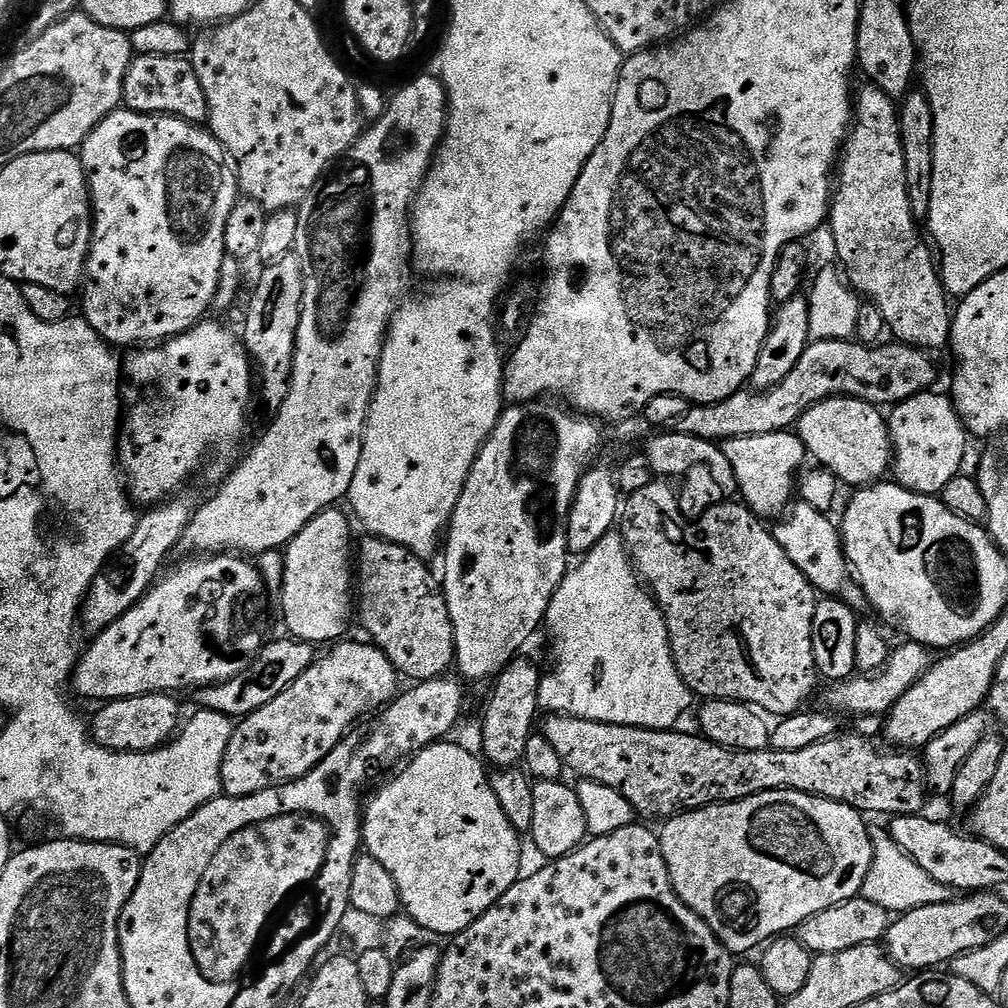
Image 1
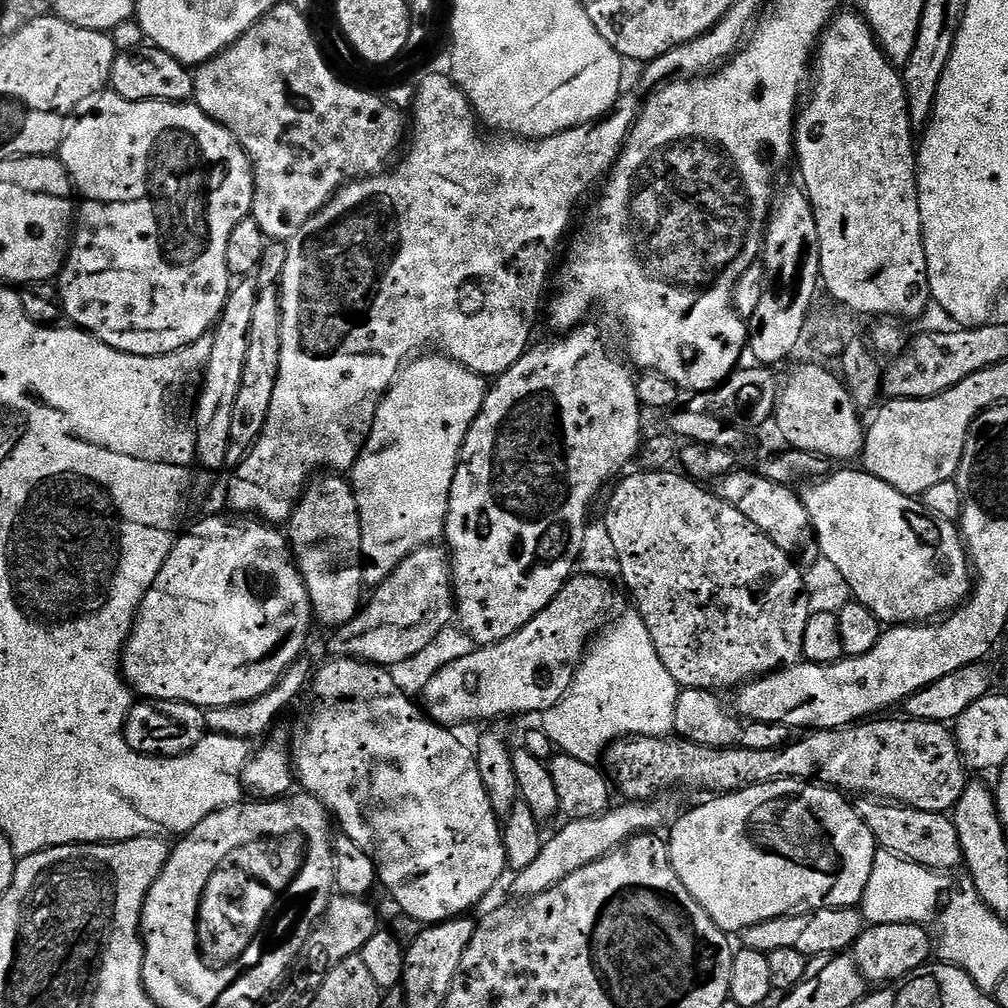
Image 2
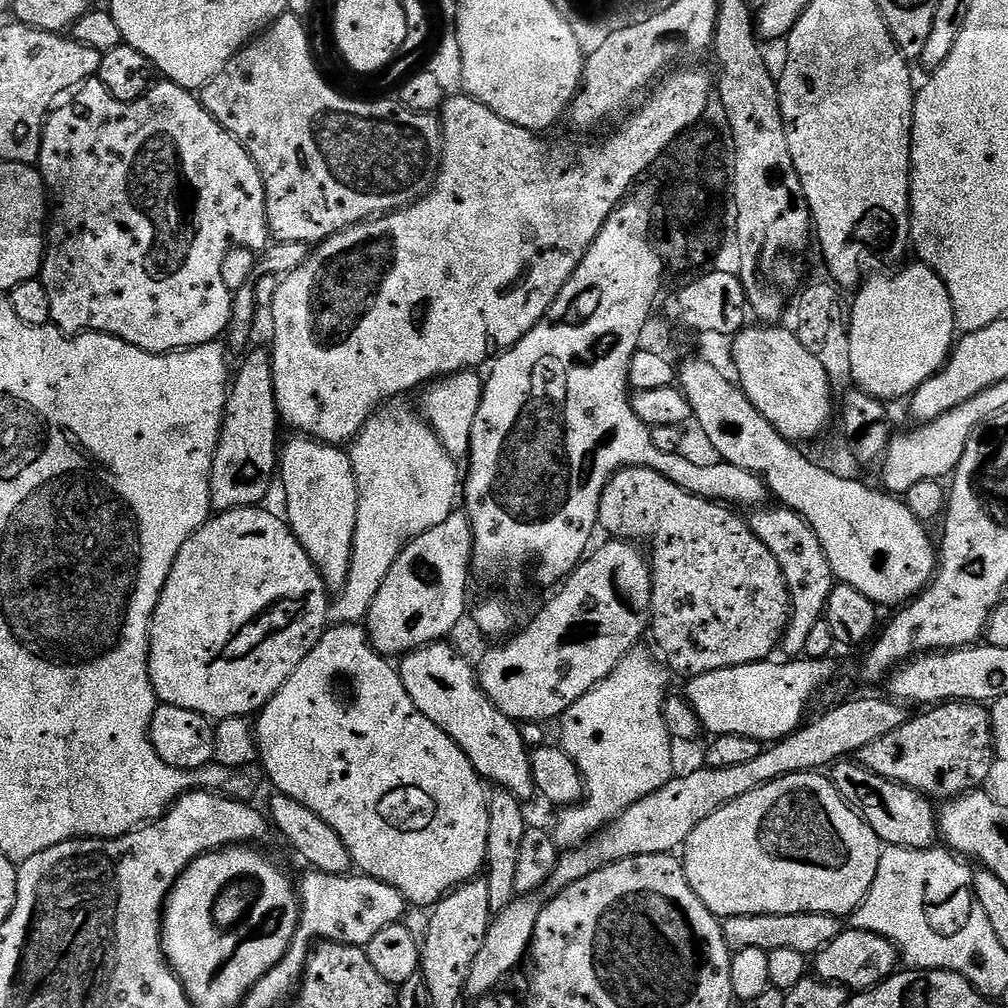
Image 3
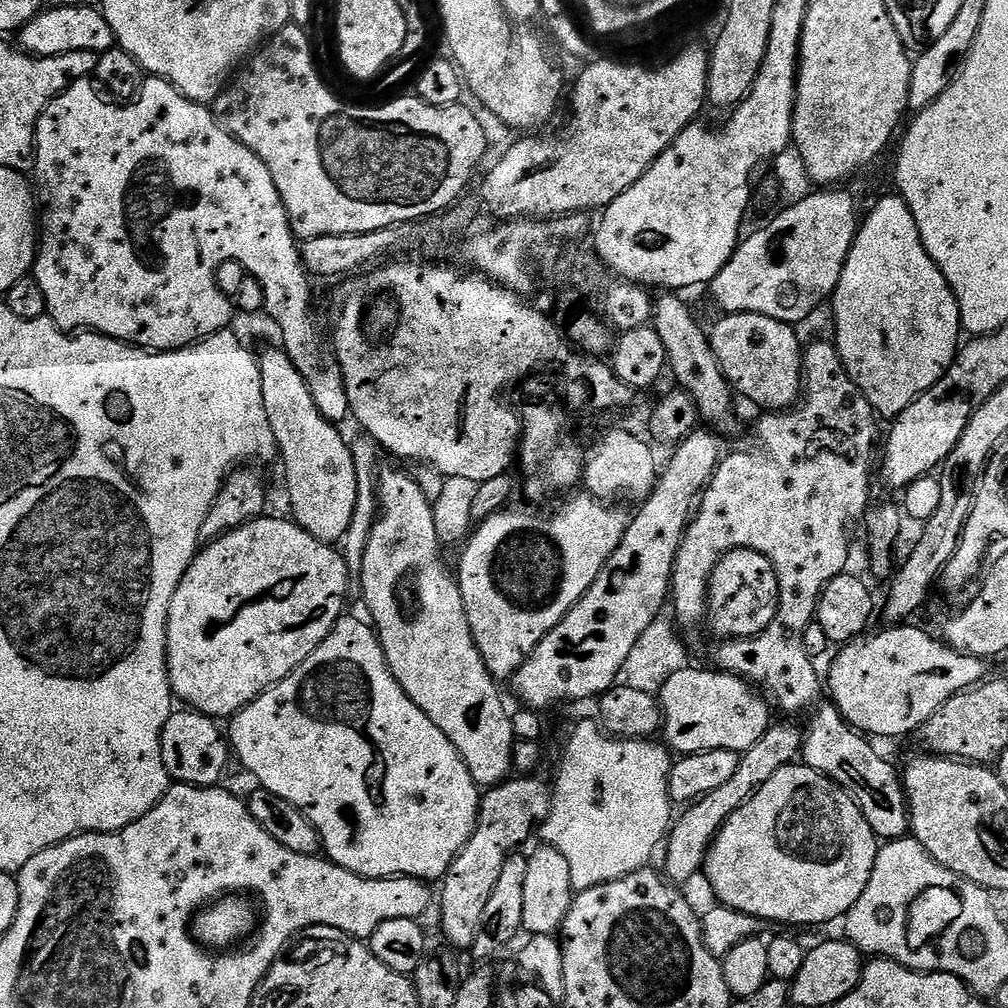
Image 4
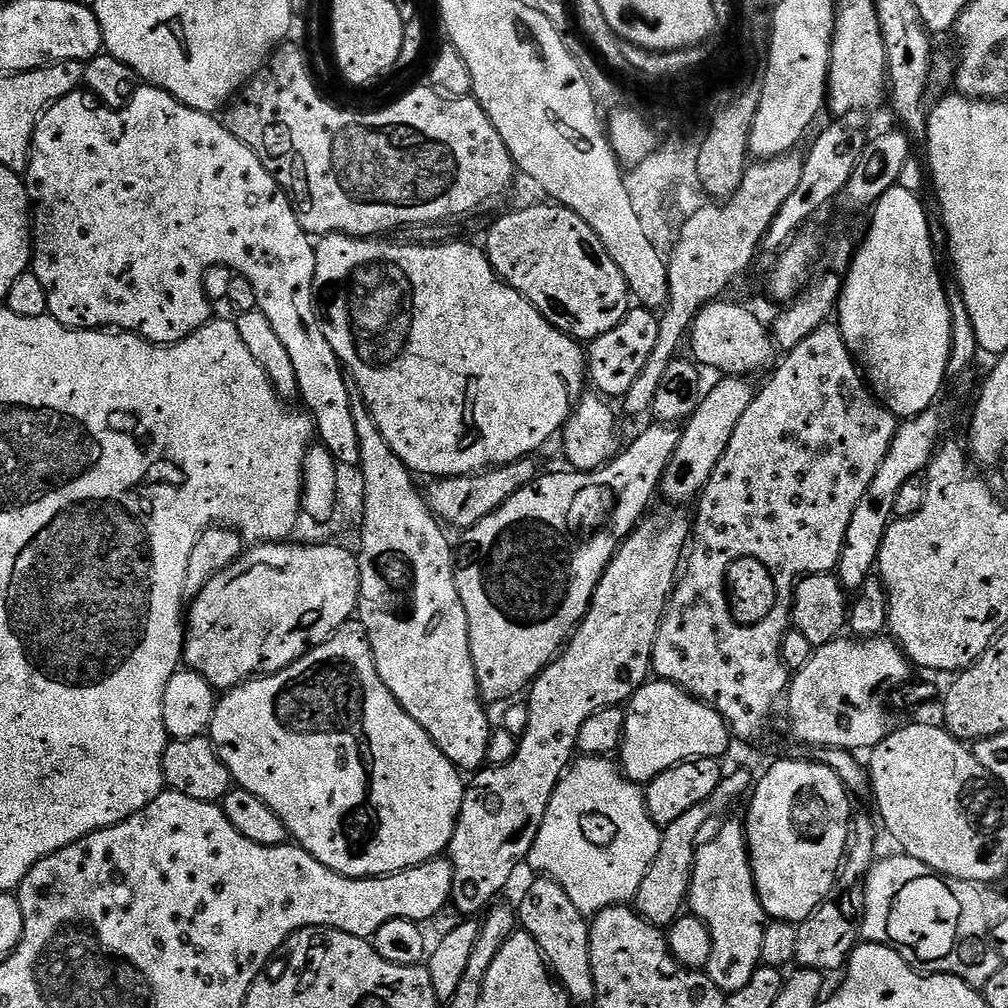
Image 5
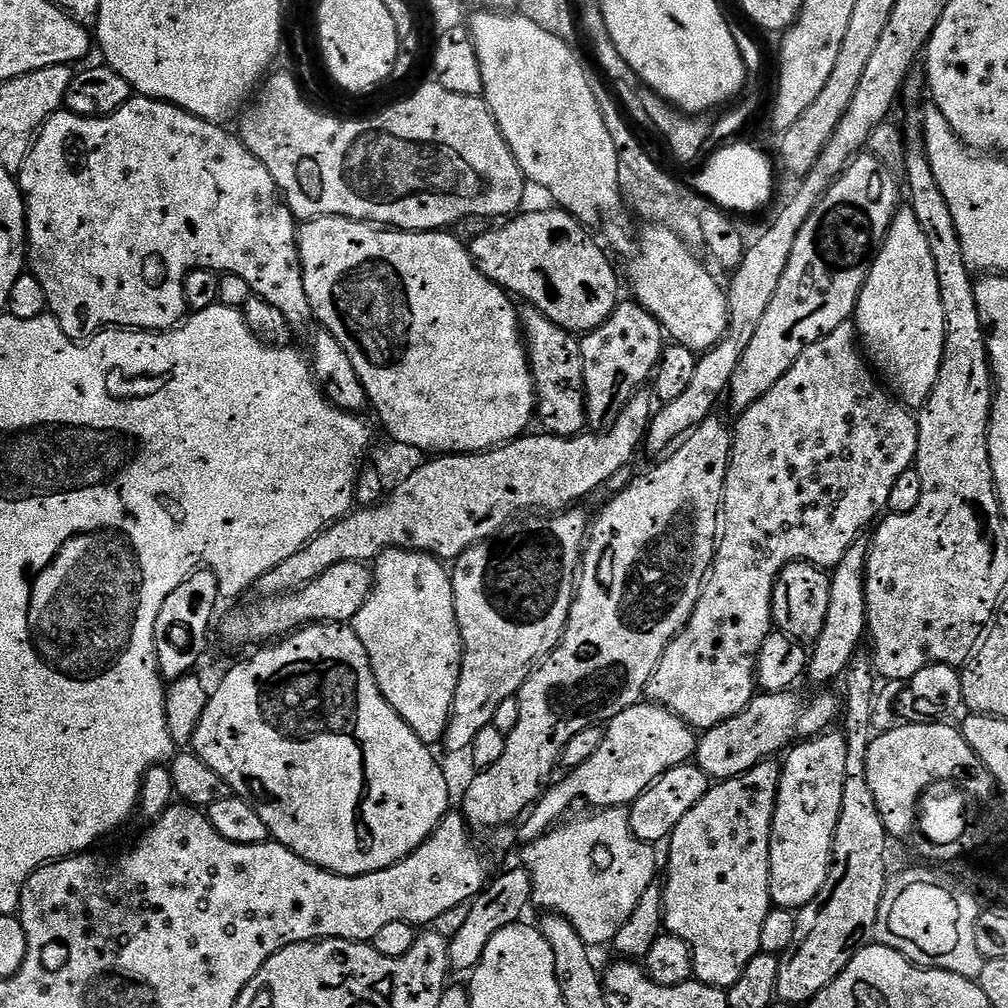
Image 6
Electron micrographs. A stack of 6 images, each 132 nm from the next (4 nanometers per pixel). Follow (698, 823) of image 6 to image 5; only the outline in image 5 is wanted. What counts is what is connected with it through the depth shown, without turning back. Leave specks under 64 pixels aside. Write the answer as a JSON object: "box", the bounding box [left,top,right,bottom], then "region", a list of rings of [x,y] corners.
{"box":[688,819,766,993],"region":[[[725,819],[720,829],[709,835],[696,849],[692,881],[688,891],[688,904],[694,906],[700,900],[704,907],[702,919],[712,935],[712,949],[706,969],[708,977],[724,993],[742,990],[761,967],[762,934],[766,917],[760,899],[755,896],[756,883],[752,863],[748,857],[748,845],[743,823],[738,819]]]}

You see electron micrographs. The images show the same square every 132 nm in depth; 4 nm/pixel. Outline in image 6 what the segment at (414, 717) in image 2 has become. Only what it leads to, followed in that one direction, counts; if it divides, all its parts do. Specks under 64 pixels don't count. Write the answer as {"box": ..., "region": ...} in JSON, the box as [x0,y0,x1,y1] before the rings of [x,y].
{"box":[190,622,450,876],"region":[[[317,622],[305,624],[279,642],[261,648],[264,649],[254,653],[249,660],[234,665],[221,678],[220,685],[211,689],[201,721],[190,732],[191,751],[202,758],[202,762],[206,762],[206,766],[210,766],[210,770],[214,770],[214,774],[218,774],[218,778],[222,778],[235,795],[251,802],[254,810],[258,810],[258,818],[266,822],[268,835],[275,843],[286,846],[307,864],[325,868],[327,872],[335,872],[338,876],[365,876],[371,872],[386,870],[402,862],[407,856],[414,855],[418,846],[422,846],[426,838],[430,838],[430,834],[450,811],[448,780],[444,777],[439,762],[432,757],[433,749],[422,743],[418,734],[414,734],[414,730],[410,730],[410,726],[402,722],[390,702],[386,702],[374,678],[366,646],[362,646],[358,634],[344,622]]]}

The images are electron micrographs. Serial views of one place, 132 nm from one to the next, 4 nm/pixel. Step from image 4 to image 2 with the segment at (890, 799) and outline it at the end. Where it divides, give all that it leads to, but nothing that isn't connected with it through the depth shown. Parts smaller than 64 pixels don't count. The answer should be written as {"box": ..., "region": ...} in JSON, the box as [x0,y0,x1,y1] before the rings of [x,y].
{"box":[858,798,964,872],"region":[[[864,798],[861,801],[861,804],[858,804],[860,817],[864,819],[866,826],[874,834],[877,845],[883,851],[893,852],[896,856],[902,856],[936,872],[952,872],[964,864],[958,830],[952,824],[951,815],[905,808],[895,802],[877,802],[872,798]]]}

